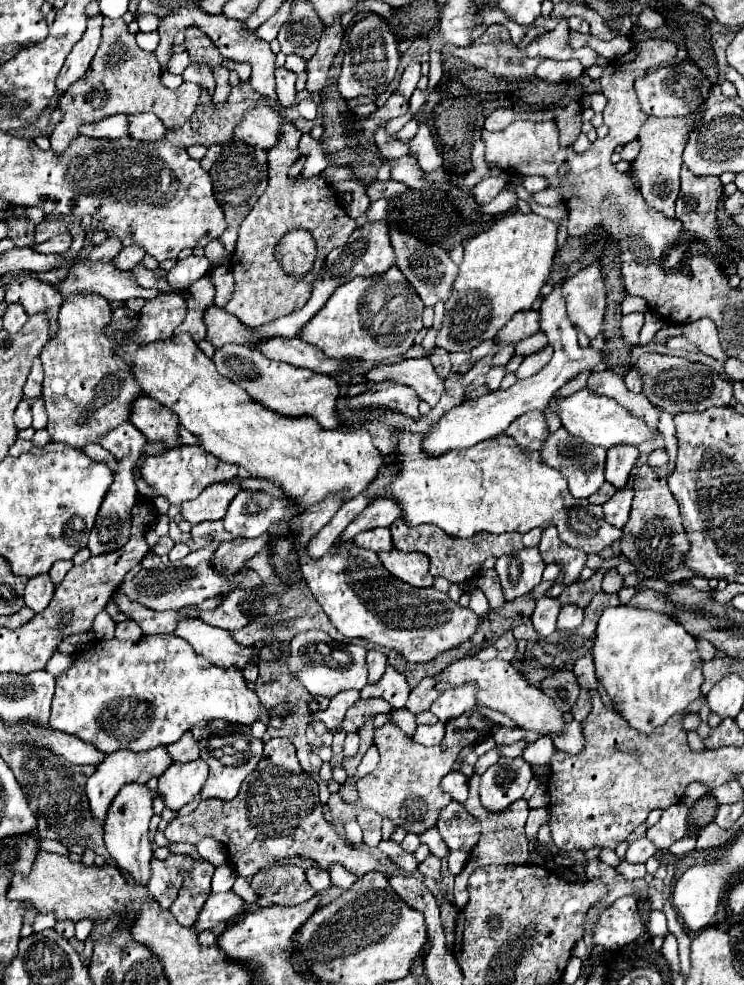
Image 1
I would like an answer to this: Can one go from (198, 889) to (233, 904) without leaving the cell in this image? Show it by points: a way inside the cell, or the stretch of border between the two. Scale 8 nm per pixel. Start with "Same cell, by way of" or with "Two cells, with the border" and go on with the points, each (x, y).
Two cells, with the border (194, 928), (194, 925), (198, 922), (198, 915), (200, 915), (200, 911), (202, 911), (202, 907), (204, 907), (204, 903), (206, 903), (211, 893)

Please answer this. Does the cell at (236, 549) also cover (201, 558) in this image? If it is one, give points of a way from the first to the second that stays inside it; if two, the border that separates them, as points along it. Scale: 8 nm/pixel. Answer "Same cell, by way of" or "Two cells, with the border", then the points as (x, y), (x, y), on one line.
Two cells, with the border (221, 542), (213, 558), (214, 567), (223, 576), (228, 576), (242, 570)

